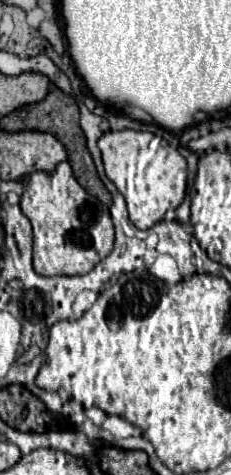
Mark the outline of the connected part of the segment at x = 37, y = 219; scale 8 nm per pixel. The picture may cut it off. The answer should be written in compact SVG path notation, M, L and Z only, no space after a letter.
M61 162L53 172L33 172L21 196L21 210L33 226L33 268L41 276L87 274L113 250L109 208L79 186L69 162Z

